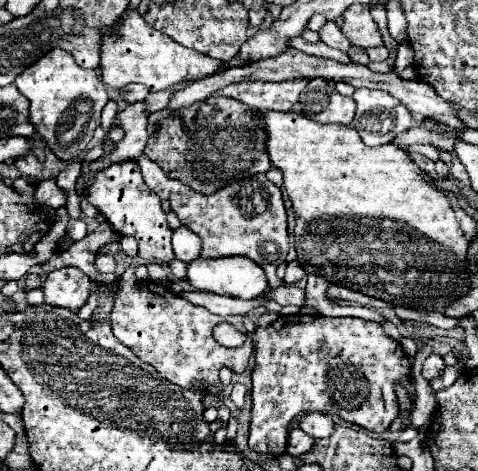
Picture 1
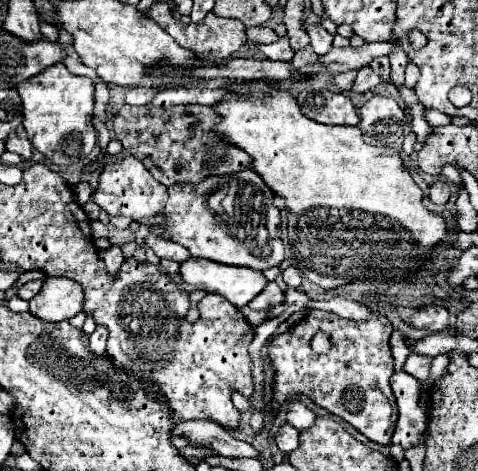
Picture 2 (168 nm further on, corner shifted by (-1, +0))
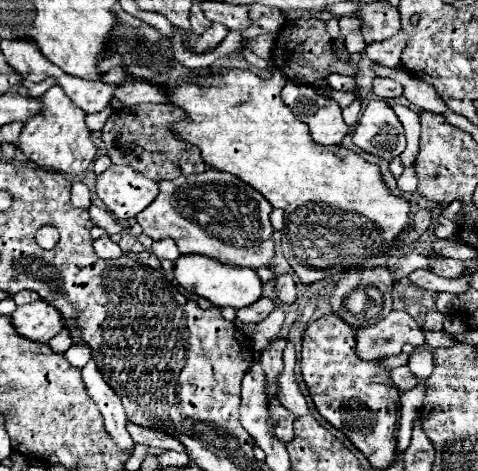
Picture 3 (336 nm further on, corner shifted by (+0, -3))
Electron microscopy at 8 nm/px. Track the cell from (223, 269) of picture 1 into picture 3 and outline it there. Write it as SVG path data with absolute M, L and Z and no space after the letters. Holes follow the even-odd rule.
M180 255L174 261L174 279L186 289L196 293L198 297L208 299L216 307L232 307L242 309L262 297L262 281L254 269L234 267L232 263L222 263L204 255Z

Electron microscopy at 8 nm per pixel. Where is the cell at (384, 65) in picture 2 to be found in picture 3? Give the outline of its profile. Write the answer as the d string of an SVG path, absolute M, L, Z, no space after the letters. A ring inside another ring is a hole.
M376 77L374 79L374 89L372 89L378 97L382 99L388 99L388 97L402 97L404 93L404 87L394 81L394 79L382 79L382 77Z

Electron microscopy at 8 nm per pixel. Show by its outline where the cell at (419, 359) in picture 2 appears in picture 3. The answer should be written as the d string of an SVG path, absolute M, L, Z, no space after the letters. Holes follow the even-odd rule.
M402 365L402 367L396 367L390 371L390 381L396 389L400 391L408 391L412 387L416 387L416 377L412 375L410 367L408 365Z

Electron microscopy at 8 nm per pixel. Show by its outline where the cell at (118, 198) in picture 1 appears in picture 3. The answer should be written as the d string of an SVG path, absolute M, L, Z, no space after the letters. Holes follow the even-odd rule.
M112 165L96 181L98 197L120 221L136 217L156 199L156 191L158 183L122 165Z

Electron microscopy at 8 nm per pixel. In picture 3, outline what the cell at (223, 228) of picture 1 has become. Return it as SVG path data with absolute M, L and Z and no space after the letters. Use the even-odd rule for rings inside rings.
M208 169L188 177L160 181L158 187L158 197L136 215L144 235L154 241L170 237L184 255L200 253L250 269L266 267L274 257L274 243L270 239L274 229L268 219L272 205L234 175Z

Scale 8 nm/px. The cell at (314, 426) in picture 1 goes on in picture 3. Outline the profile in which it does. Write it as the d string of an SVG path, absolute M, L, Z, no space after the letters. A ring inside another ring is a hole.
M288 341L286 349L284 349L284 369L278 377L278 393L276 399L280 401L280 405L284 405L290 413L294 413L296 417L302 417L308 413L308 403L296 383L296 375L294 375L294 363L296 363L296 351L294 345Z

